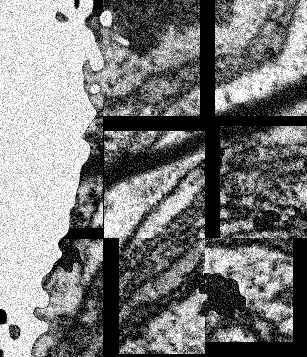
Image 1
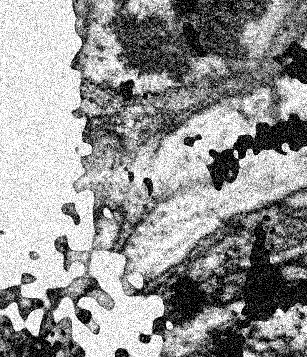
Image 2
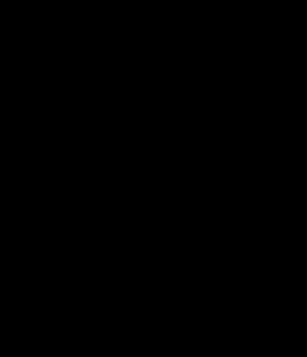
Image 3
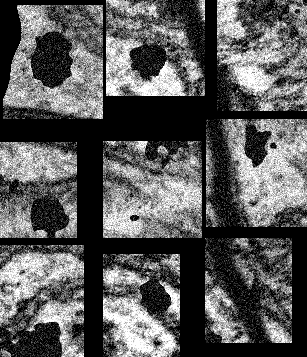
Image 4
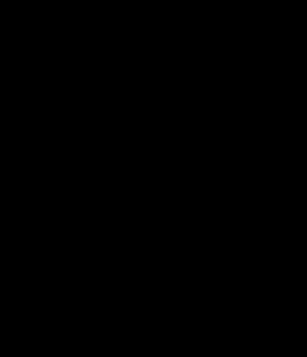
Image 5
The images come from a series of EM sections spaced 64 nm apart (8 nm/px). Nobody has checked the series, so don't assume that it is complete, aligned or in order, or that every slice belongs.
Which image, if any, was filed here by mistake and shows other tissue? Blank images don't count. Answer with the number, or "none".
none

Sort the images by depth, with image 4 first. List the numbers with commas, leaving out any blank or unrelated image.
4, 2, 1

